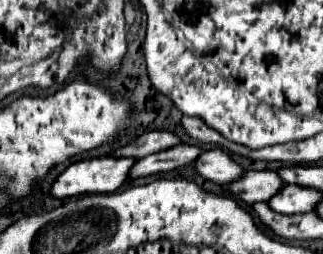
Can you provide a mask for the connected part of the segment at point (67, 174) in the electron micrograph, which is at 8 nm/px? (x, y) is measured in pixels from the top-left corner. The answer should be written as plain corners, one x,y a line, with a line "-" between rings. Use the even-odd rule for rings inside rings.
87,158
71,162
53,182
51,196
69,198
77,194
115,192
127,178
133,158

